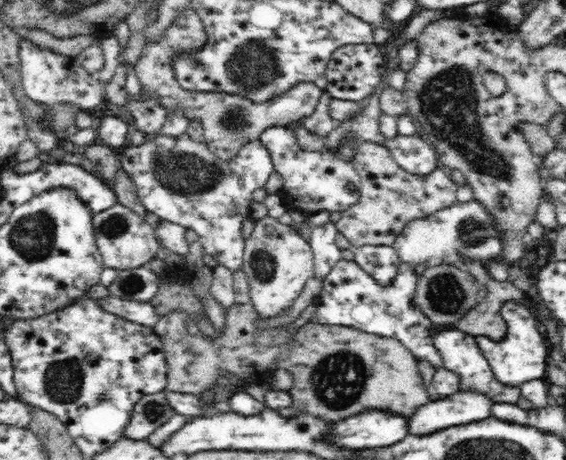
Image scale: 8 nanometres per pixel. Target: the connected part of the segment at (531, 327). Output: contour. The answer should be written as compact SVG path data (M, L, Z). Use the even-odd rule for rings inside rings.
M516 302L504 303L501 306L500 314L505 320L508 332L505 332L504 340L491 339L486 336L475 336L480 350L488 358L494 376L508 386L516 386L528 380L546 378L546 358L548 358L548 346L546 339L538 332L538 320L534 318L528 307L517 305Z

